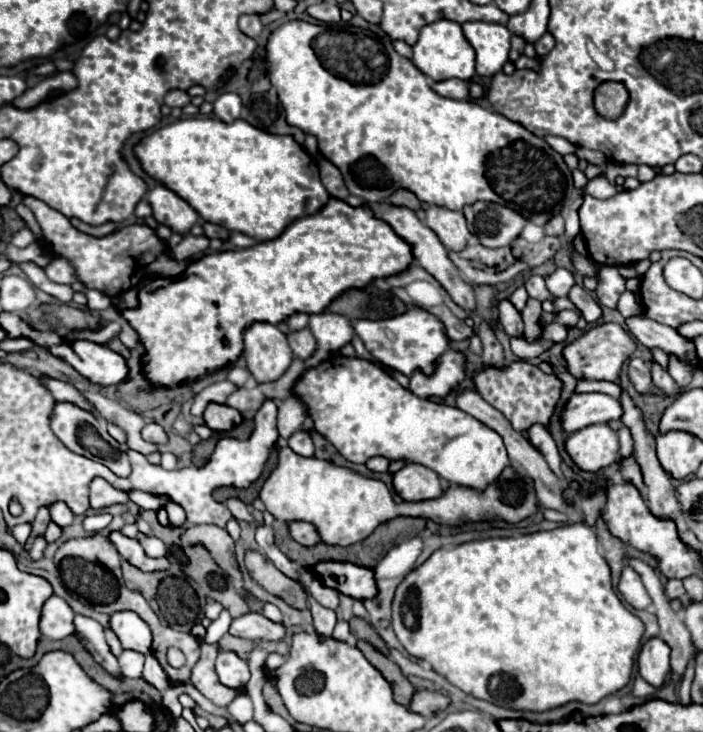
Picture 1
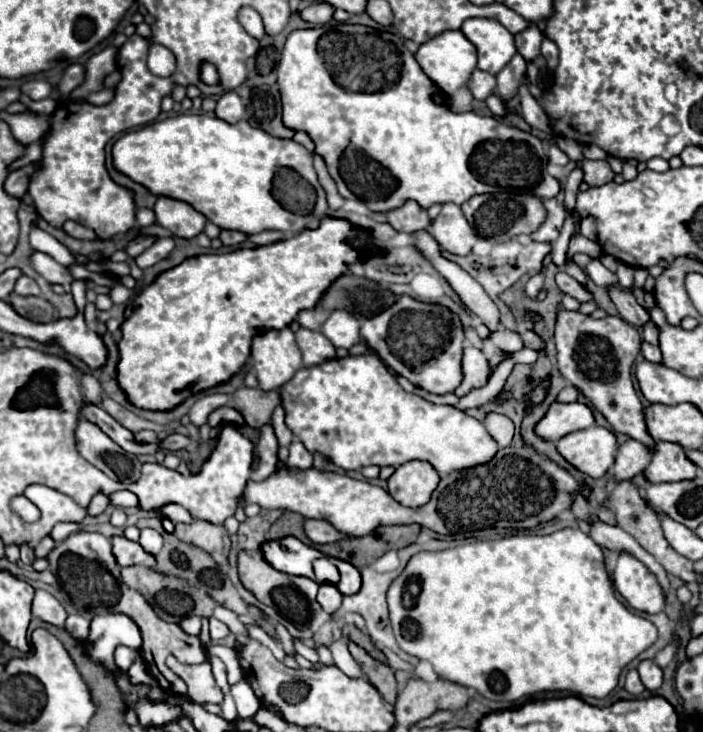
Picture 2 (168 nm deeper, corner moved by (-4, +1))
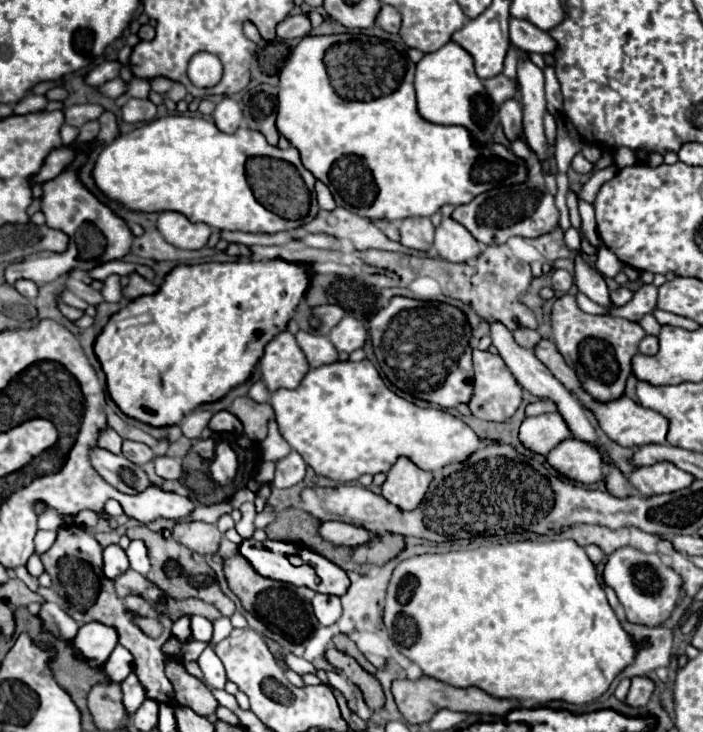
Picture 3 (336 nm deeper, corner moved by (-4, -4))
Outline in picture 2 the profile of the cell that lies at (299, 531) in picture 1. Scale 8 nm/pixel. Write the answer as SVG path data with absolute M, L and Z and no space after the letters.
M306 520L304 530L308 534L308 538L316 544L324 544L324 542L338 542L342 538L346 538L346 534L338 532L332 524L328 524L326 520Z

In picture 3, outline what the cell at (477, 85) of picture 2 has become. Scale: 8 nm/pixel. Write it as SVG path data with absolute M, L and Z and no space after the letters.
M500 73L500 75L496 75L496 77L484 79L482 83L484 83L484 87L486 87L488 95L492 97L492 101L494 101L494 103L498 103L498 105L500 105L502 101L510 99L510 97L518 97L516 83L514 83L514 81L510 81L508 77L504 77L502 73Z

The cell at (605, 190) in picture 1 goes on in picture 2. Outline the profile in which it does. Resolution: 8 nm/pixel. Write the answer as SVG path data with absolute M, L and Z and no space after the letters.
M584 158L580 162L580 166L582 166L582 172L584 172L584 182L588 182L590 186L602 186L602 184L614 180L614 172L612 172L612 168L606 160Z

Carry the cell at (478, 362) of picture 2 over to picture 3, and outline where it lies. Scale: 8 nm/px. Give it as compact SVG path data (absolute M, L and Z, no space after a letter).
M474 349L472 355L474 361L474 397L468 401L468 407L472 415L486 419L486 421L504 421L514 415L514 411L520 407L522 401L522 389L518 387L518 381L506 369L506 363L500 355L492 355L488 351Z

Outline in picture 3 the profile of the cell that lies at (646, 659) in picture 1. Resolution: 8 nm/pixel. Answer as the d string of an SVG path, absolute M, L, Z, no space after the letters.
M634 677L630 693L626 697L626 703L632 705L632 707L642 707L642 705L646 705L650 701L652 691L654 691L654 681L652 679L648 679L648 677Z

